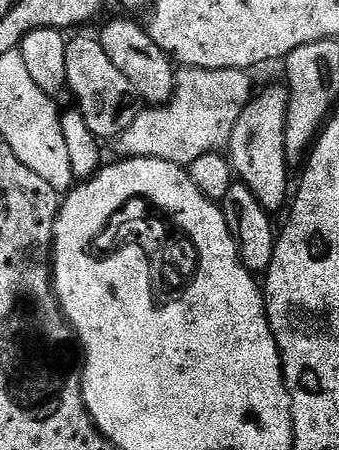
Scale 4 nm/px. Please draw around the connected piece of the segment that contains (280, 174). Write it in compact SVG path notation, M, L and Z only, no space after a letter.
M284 85L258 89L247 108L243 108L243 116L235 120L235 132L231 132L227 147L227 157L236 181L249 188L251 196L255 196L255 200L259 200L261 207L271 216L276 215L276 210L284 211L291 198L291 167L285 155L288 103L289 92Z

